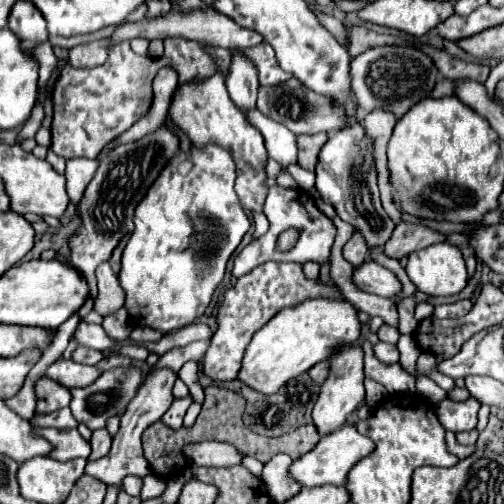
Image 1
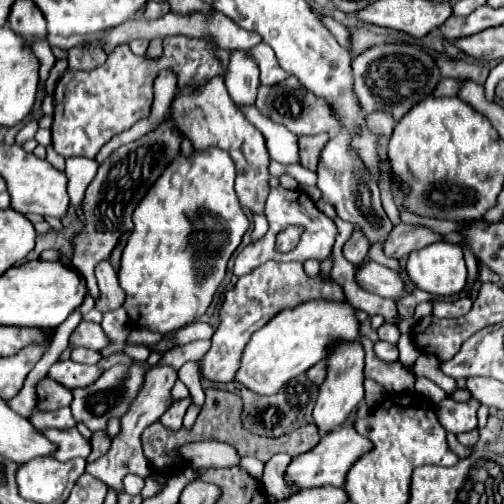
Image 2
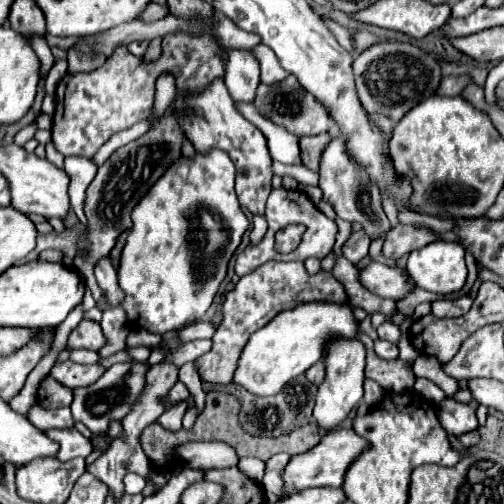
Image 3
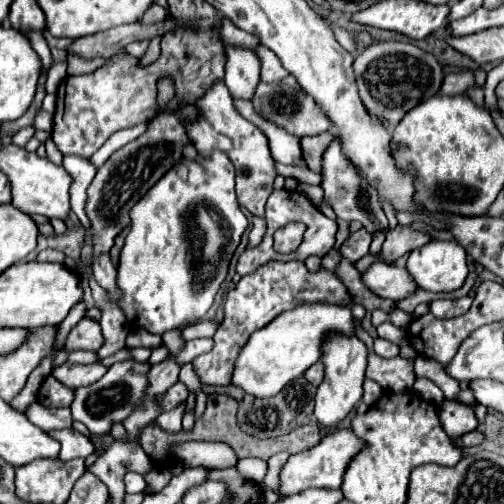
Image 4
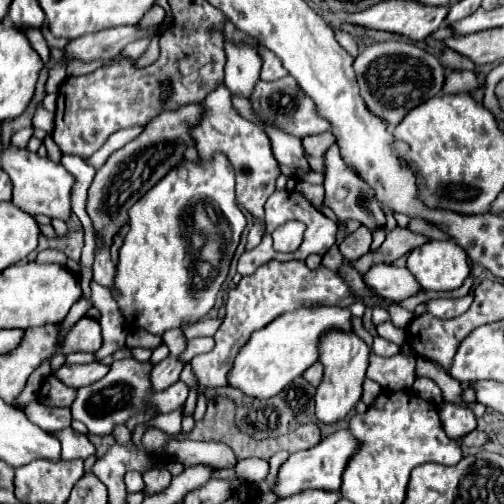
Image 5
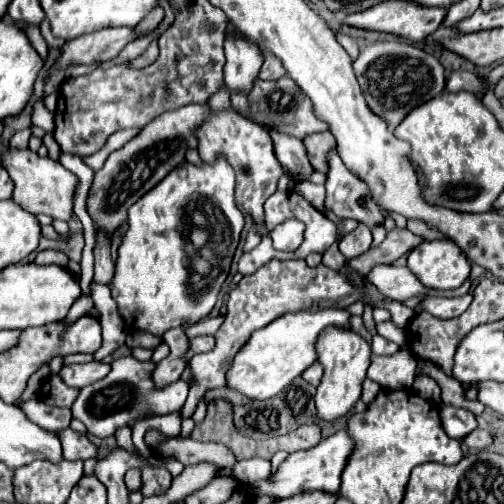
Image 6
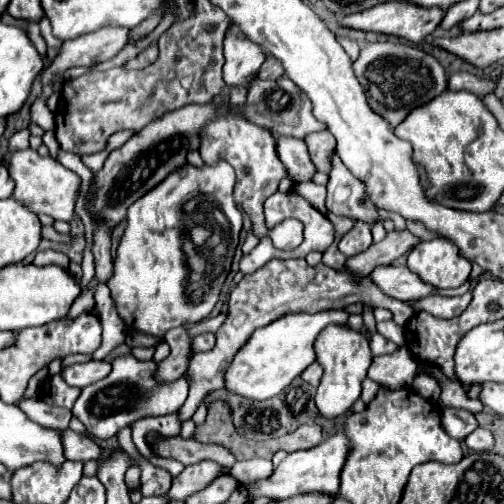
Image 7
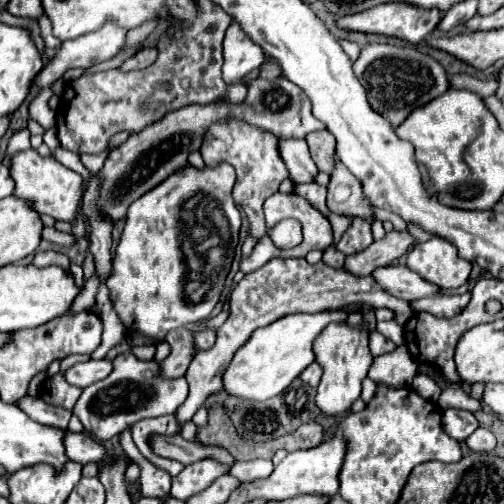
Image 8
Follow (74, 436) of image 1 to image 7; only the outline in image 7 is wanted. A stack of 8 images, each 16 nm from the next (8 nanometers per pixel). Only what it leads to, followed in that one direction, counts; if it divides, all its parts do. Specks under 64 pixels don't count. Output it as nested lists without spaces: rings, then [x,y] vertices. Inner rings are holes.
[[[64,430],[62,436],[64,442],[64,456],[68,456],[68,460],[76,460],[86,464],[88,460],[102,460],[104,458],[104,448],[100,444],[96,444],[90,436],[72,432],[72,430]]]

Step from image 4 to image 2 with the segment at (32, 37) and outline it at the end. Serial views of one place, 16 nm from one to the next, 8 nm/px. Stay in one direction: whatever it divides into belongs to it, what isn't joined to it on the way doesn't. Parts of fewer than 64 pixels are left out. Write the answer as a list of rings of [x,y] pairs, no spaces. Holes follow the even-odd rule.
[[[46,40],[36,41],[32,46],[32,50],[40,62],[39,83],[44,85],[57,60]]]

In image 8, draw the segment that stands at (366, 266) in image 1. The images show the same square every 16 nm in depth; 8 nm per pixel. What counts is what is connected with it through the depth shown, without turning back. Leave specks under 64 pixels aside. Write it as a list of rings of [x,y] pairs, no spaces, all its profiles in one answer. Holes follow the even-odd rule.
[[[384,266],[378,268],[372,274],[386,292],[392,292],[392,296],[402,300],[416,300],[426,296],[440,296],[440,288],[436,284],[430,284],[416,272],[412,272],[408,266]]]

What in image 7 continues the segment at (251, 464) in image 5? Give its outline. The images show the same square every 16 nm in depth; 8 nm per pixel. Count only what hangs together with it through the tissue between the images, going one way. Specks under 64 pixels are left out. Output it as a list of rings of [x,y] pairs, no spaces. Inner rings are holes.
[[[254,458],[254,460],[248,460],[248,462],[236,462],[230,468],[230,474],[240,484],[254,482],[254,480],[260,480],[260,478],[268,478],[272,474],[272,462],[262,460],[262,458]]]

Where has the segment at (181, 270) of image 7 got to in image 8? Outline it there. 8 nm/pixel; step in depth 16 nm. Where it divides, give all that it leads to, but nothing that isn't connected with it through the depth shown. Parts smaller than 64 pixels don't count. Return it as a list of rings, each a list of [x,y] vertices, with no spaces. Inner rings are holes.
[[[220,164],[216,168],[204,170],[188,166],[168,176],[164,184],[158,184],[146,192],[128,208],[126,224],[116,246],[116,256],[112,258],[112,272],[104,280],[110,290],[110,302],[126,330],[162,342],[170,330],[188,324],[200,324],[210,318],[214,306],[220,302],[228,268],[222,270],[222,274],[216,278],[188,278],[188,268],[178,238],[178,216],[180,206],[186,200],[198,192],[204,192],[222,206],[228,222],[242,222],[240,212],[232,200],[234,180],[236,174],[230,164]]]

